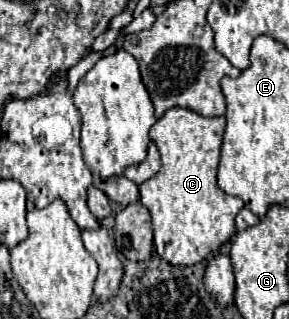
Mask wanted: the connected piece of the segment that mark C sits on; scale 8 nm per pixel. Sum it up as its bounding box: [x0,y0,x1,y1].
[139,106,245,266]

